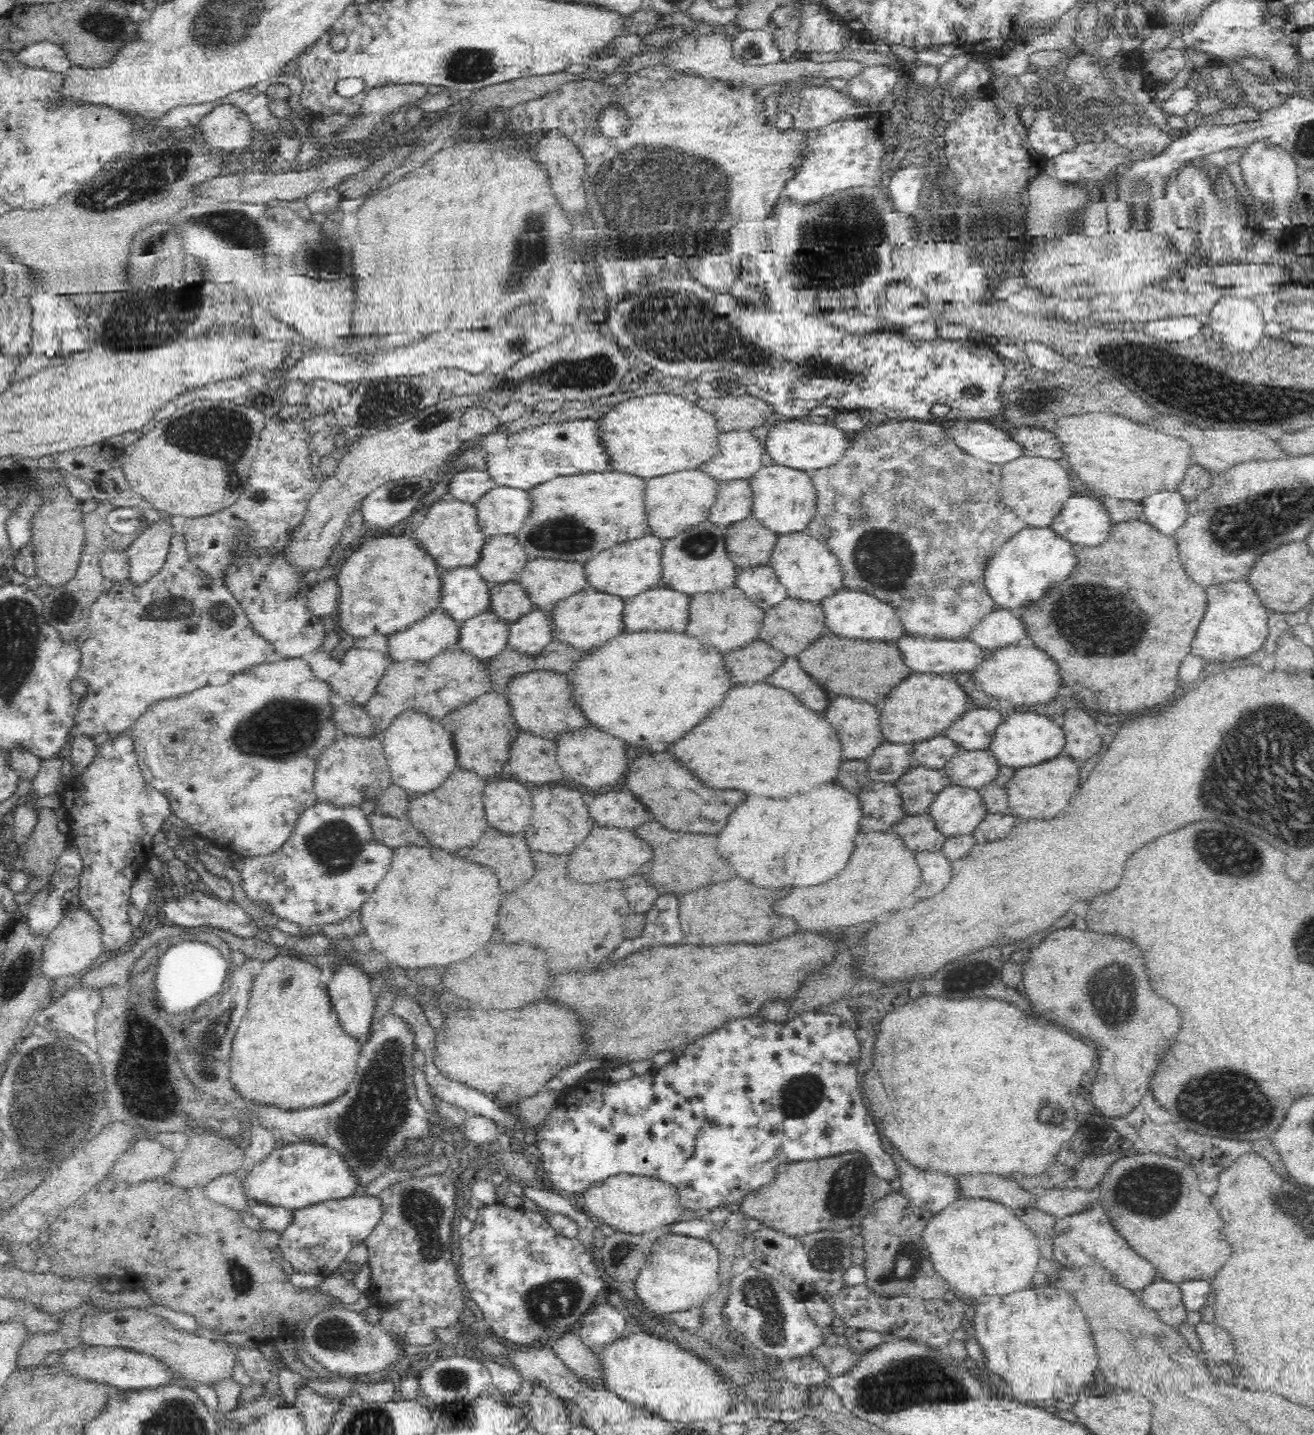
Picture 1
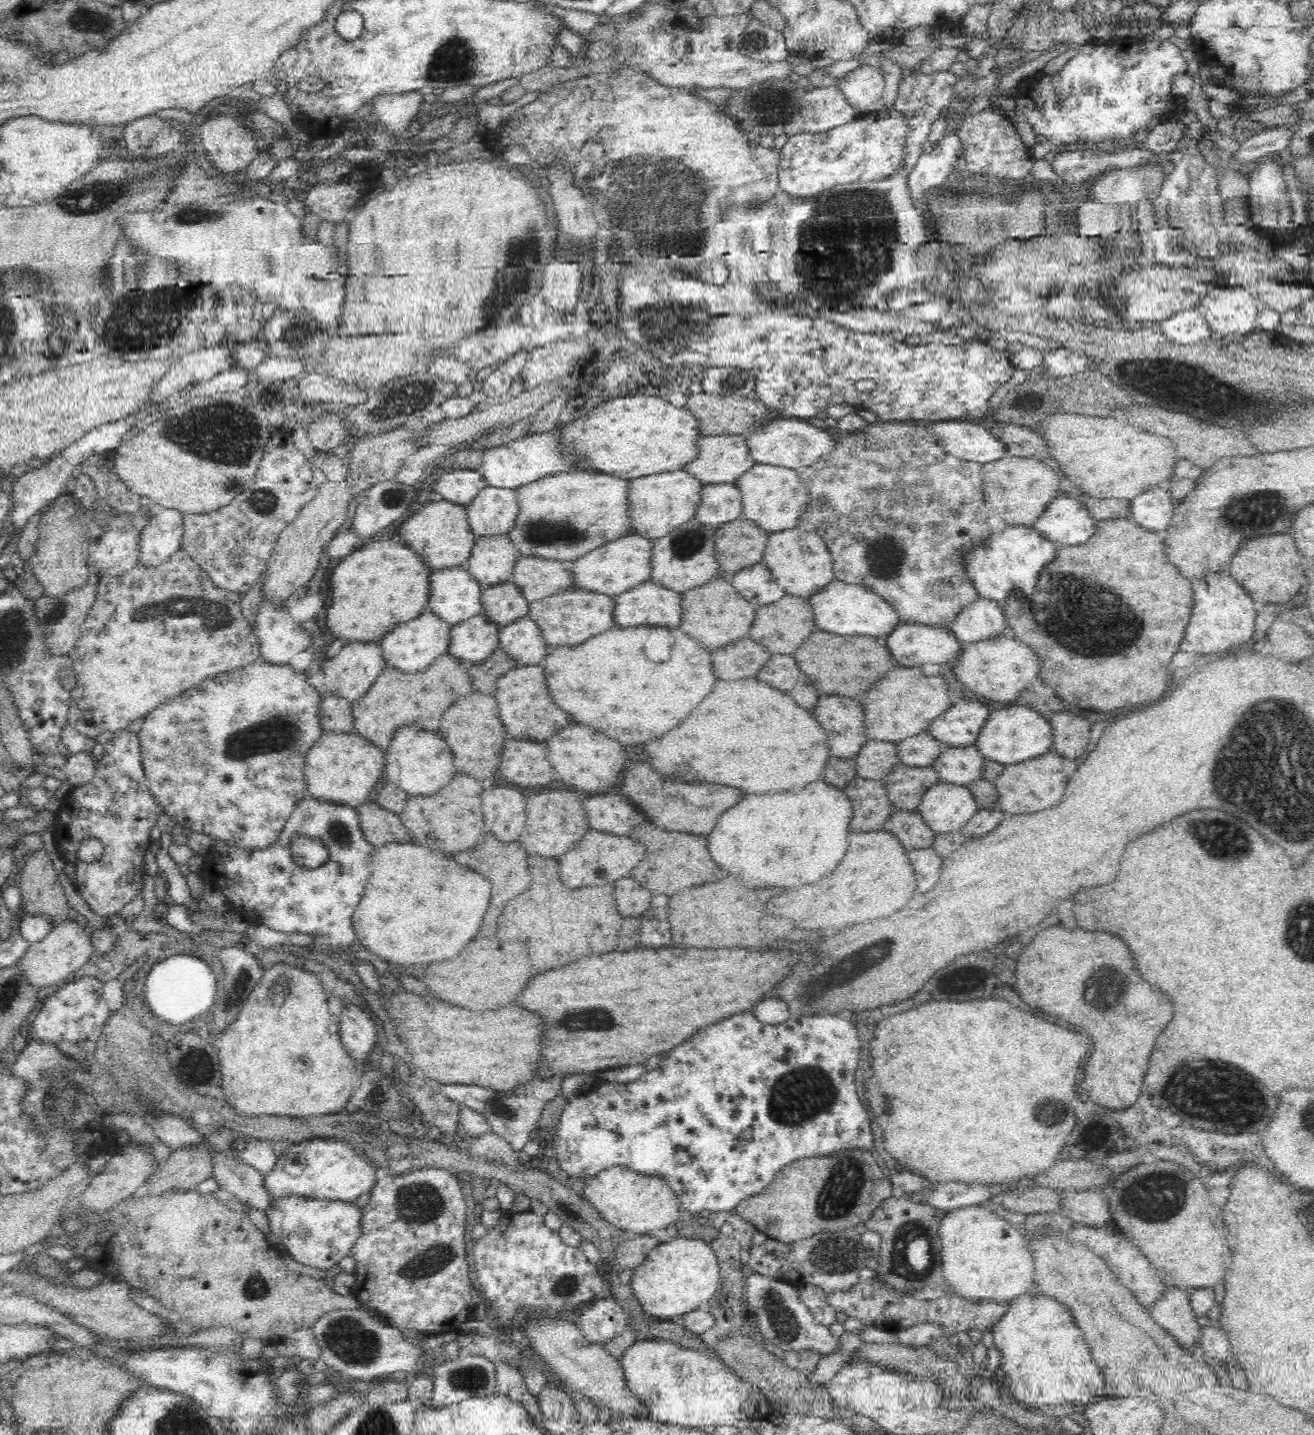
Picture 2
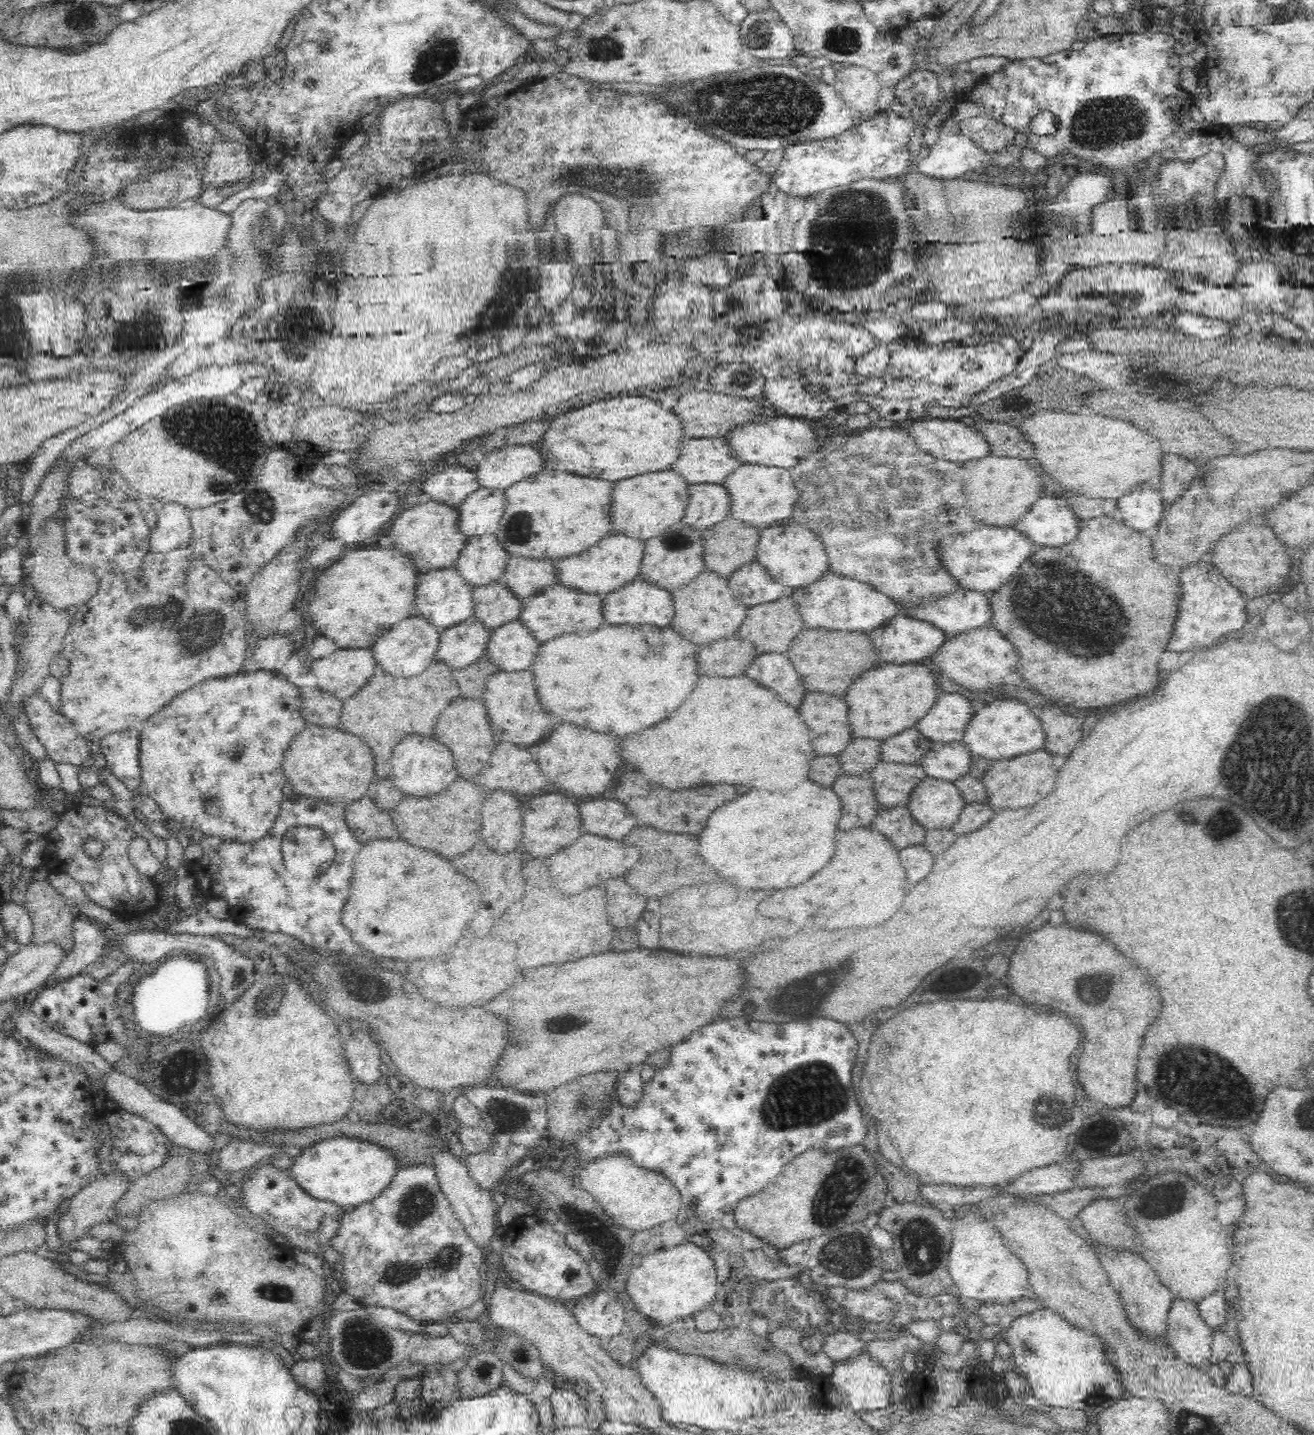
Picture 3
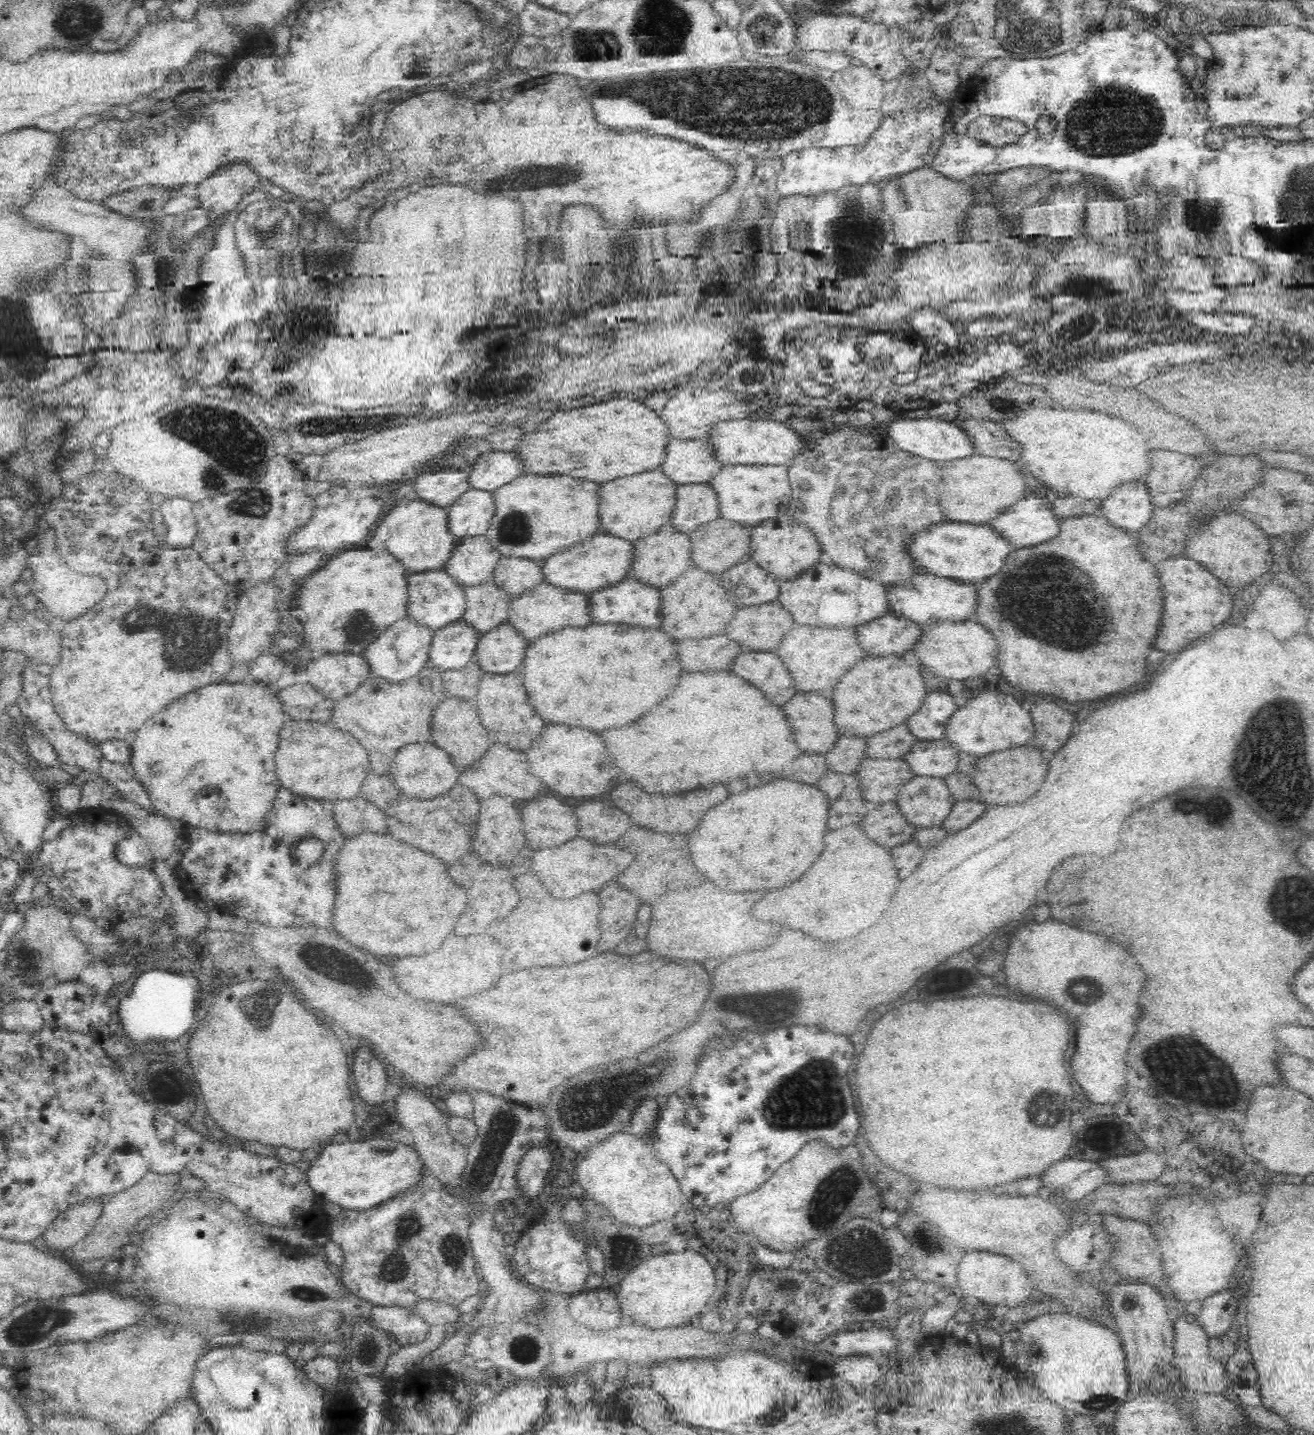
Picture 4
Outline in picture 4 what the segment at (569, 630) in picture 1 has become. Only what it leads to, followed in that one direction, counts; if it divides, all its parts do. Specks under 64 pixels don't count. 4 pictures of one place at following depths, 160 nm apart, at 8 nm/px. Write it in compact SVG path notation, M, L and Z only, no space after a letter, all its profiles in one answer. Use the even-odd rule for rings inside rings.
M537 584L520 593L510 601L507 614L508 624L516 628L516 632L526 640L536 640L538 636L550 634L564 626L586 626L590 618L586 616L586 596L574 594L551 584Z

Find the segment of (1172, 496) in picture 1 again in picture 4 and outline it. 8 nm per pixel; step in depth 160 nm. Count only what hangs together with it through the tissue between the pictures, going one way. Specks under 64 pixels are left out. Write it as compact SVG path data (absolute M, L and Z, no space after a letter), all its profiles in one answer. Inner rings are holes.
M1140 488L1140 494L1142 494L1142 502L1132 500L1126 504L1120 490L1116 490L1108 498L1103 498L1099 502L1099 514L1116 528L1138 532L1148 522L1150 512L1152 512L1146 488L1144 490Z

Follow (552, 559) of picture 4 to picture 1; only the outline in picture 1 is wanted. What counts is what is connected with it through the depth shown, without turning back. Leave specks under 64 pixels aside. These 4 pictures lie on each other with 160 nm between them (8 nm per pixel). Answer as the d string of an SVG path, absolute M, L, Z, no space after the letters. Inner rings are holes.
M646 534L598 552L594 558L583 563L587 586L600 592L612 596L619 596L621 599L633 597L639 592L644 592L646 589L652 589L659 586L659 580L662 574L661 571L661 548L663 540L656 536Z

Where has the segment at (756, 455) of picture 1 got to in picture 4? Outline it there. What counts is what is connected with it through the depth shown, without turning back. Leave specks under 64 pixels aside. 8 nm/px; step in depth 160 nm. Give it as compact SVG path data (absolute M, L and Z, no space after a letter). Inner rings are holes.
M707 439L698 440L668 440L666 444L666 458L660 464L660 470L674 482L676 485L698 484L709 482L714 473L718 473L718 468L722 468L722 464L718 464L710 454L713 448L706 448L709 446Z

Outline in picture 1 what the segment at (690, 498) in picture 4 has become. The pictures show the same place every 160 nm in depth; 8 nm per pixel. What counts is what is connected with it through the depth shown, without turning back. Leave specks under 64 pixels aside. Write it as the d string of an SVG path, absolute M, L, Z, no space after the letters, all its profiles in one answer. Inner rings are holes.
M748 480L719 481L707 521L727 528L750 516L752 501L753 494Z

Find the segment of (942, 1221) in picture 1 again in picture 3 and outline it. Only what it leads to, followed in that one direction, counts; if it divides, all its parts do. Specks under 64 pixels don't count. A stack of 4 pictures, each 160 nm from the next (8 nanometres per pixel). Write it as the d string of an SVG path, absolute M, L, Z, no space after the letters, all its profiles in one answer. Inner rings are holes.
M958 1224L952 1232L954 1242L950 1247L948 1272L952 1277L957 1296L974 1303L997 1302L998 1304L1022 1298L1028 1286L1028 1272L1024 1264L1014 1260L1014 1254L1006 1252L998 1244L998 1236L986 1228L986 1224Z

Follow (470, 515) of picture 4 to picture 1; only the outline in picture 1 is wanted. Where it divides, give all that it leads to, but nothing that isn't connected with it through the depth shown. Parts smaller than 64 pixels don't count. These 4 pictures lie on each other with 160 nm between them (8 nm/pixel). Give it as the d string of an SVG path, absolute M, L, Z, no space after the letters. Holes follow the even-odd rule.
M506 486L491 488L474 505L478 526L486 538L516 535L531 509L526 490Z

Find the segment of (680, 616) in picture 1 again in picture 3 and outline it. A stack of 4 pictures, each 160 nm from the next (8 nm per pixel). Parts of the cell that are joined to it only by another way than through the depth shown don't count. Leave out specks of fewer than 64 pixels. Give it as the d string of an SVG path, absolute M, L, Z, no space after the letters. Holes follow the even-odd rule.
M630 582L607 594L602 616L608 624L670 624L670 594L648 582Z

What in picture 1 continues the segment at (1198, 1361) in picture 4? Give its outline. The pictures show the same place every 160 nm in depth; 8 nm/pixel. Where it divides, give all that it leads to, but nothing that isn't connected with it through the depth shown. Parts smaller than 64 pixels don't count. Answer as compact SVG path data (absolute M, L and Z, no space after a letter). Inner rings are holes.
M1157 1279L1139 1294L1143 1304L1154 1310L1164 1324L1176 1329L1186 1324L1189 1310L1184 1305L1179 1285Z

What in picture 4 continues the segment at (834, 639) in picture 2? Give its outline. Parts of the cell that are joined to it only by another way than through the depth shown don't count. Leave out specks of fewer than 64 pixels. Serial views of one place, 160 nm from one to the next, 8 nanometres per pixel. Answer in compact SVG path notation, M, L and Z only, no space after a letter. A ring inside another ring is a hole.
M794 626L782 637L776 647L778 658L784 662L794 686L804 692L822 692L832 688L840 676L850 670L854 660L862 658L856 632L852 628L820 628L820 626Z

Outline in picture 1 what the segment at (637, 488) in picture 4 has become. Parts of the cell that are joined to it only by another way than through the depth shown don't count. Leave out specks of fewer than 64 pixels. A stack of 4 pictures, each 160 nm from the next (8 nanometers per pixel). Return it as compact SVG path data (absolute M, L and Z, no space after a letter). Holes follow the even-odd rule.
M698 469L666 473L646 480L643 488L643 506L645 507L647 530L660 540L675 538L687 528L706 521L710 507L715 501L717 481Z

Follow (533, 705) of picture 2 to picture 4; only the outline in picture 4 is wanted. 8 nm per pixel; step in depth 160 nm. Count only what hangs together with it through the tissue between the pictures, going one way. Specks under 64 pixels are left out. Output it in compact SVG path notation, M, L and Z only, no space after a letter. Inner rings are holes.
M486 674L478 686L476 694L476 710L488 732L488 738L494 742L502 742L512 750L524 750L532 744L532 740L542 732L544 722L536 716L536 712L526 704L526 692L522 692L522 674Z

